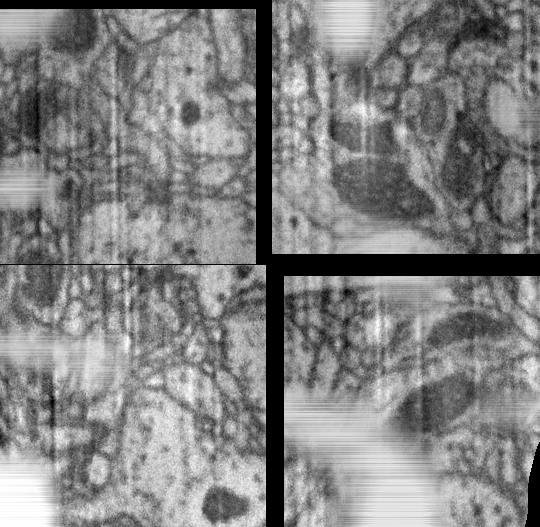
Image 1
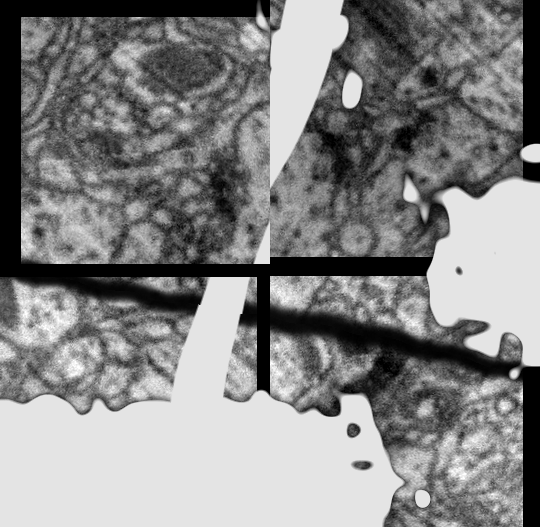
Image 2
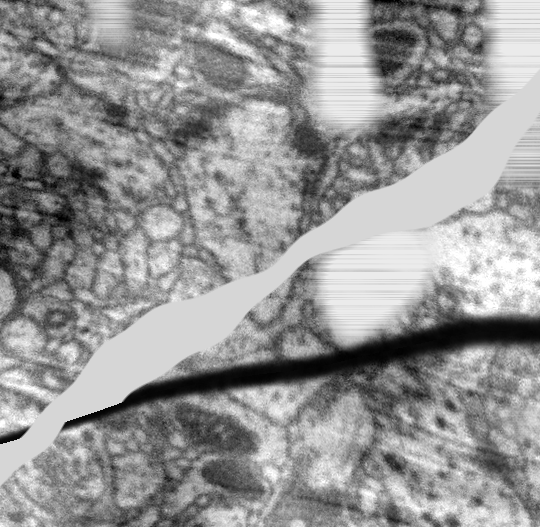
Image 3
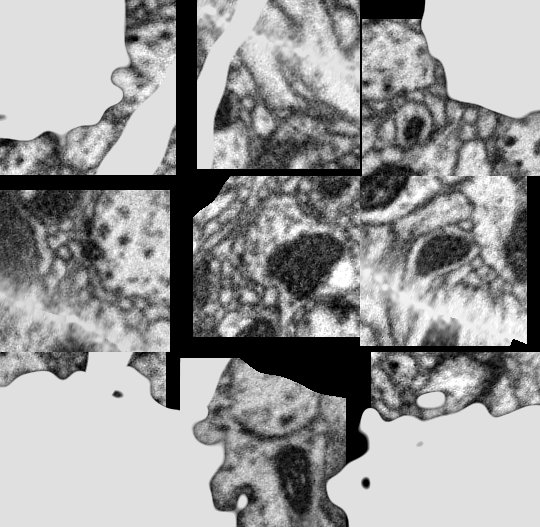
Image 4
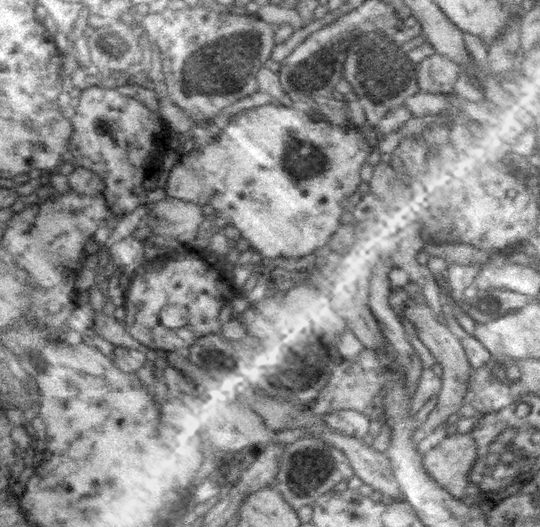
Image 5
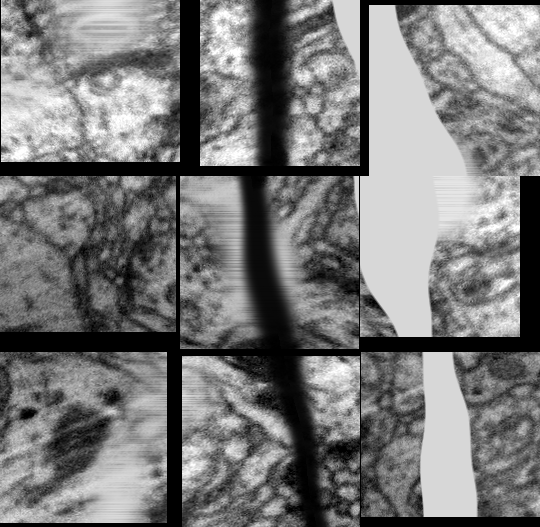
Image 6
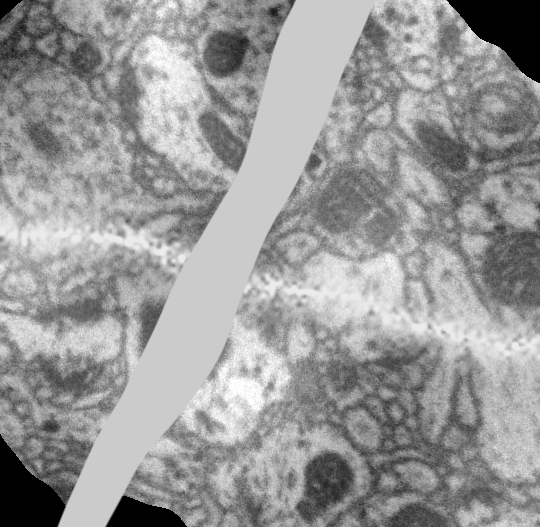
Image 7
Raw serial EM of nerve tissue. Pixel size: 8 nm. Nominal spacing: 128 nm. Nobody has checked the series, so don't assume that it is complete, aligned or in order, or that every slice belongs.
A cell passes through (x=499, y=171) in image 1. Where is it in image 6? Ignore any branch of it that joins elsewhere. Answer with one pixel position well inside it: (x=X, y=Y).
(x=398, y=468)

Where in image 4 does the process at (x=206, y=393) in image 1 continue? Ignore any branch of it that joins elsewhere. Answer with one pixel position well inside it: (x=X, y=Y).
(x=83, y=145)

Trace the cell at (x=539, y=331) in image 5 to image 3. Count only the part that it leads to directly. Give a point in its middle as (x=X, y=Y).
(x=22, y=337)

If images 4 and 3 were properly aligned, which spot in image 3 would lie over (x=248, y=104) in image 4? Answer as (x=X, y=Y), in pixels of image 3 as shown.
(x=73, y=334)

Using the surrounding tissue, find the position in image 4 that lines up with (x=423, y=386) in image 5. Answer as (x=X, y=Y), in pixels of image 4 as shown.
(x=323, y=104)

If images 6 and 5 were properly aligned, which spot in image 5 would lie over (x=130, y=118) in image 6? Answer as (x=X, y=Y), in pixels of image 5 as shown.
(x=119, y=136)

